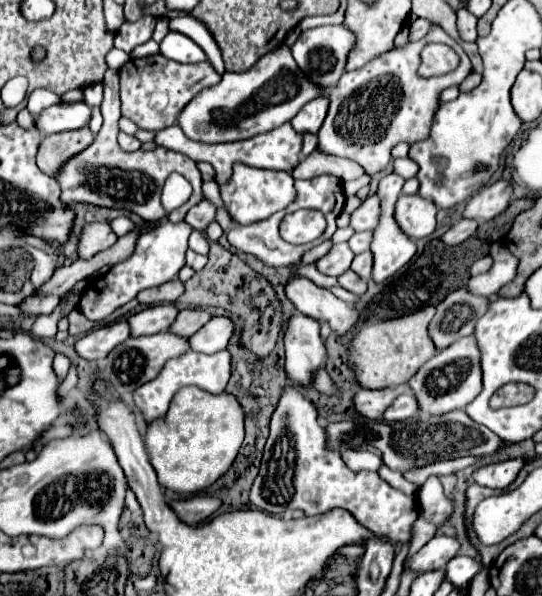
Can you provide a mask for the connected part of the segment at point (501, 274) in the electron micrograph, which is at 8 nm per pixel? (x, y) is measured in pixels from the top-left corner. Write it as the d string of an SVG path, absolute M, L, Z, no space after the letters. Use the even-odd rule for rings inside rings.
M493 243L491 249L489 249L489 255L493 257L493 267L485 275L471 277L469 283L467 283L467 289L471 293L483 295L483 297L497 293L503 285L513 281L515 269L517 269L517 263L519 263L501 243Z

